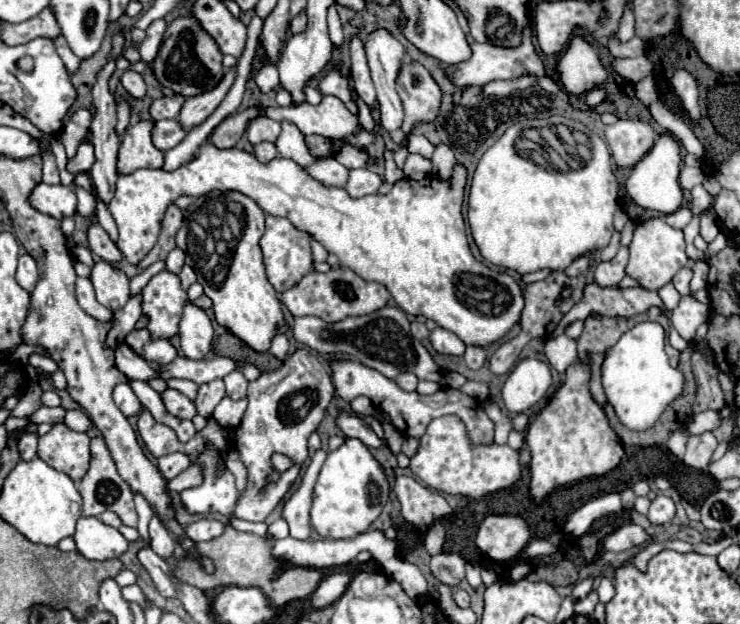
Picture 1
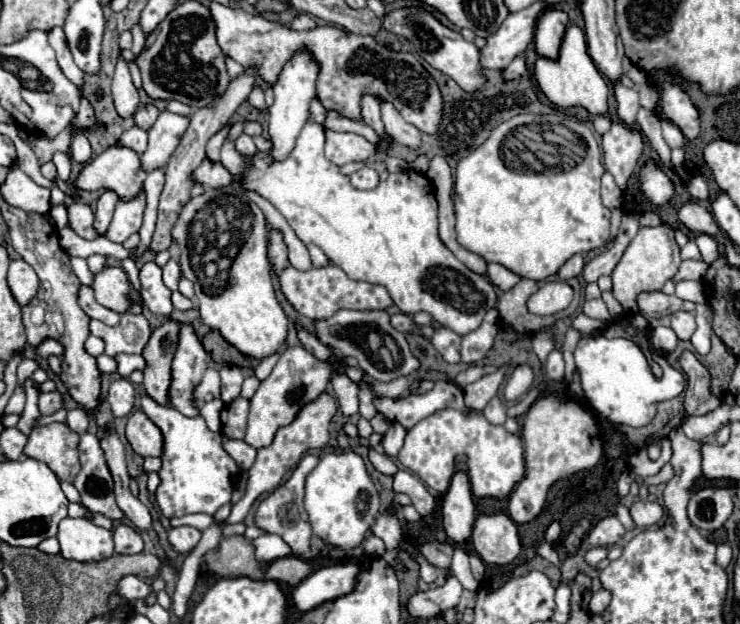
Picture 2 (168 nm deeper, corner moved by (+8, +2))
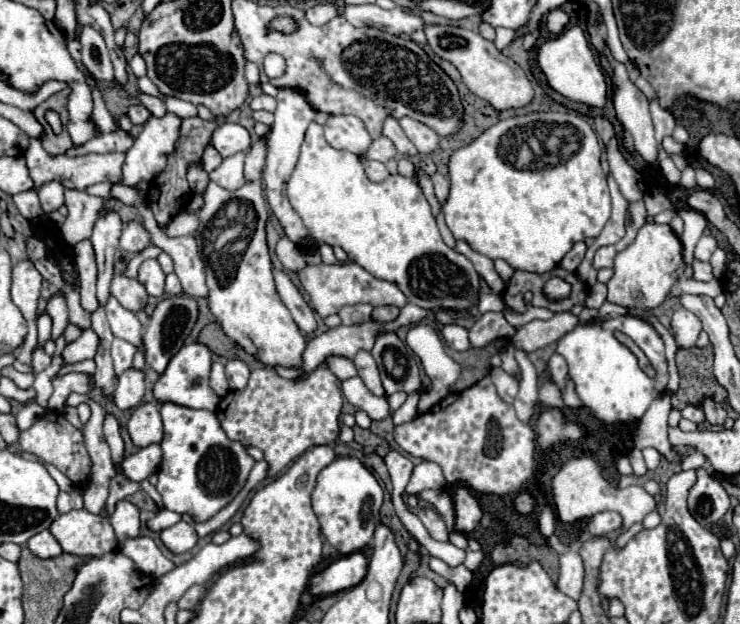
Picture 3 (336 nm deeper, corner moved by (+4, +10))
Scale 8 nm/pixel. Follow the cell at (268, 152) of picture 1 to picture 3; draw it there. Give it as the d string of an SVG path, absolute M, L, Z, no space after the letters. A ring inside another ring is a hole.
M227 121L219 125L219 129L215 129L211 145L221 153L221 157L231 157L239 151L245 153L251 149L251 135L243 125Z

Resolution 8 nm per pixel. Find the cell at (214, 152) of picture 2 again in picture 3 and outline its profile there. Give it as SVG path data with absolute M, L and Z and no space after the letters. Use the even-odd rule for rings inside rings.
M207 145L205 153L203 153L203 169L209 173L209 171L217 169L221 165L221 161L223 161L223 157L219 155L219 151L213 145Z

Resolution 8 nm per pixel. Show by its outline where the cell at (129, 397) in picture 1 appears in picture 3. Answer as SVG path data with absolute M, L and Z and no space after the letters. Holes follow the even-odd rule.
M127 369L119 377L113 401L119 409L133 409L141 403L146 391L145 376L137 369Z

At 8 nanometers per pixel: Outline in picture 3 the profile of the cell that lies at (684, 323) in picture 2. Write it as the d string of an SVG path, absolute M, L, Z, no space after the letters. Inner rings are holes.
M677 309L673 313L671 333L673 333L673 337L675 337L675 341L677 341L679 347L691 347L691 345L695 345L695 341L699 337L699 331L701 331L701 321L691 311Z

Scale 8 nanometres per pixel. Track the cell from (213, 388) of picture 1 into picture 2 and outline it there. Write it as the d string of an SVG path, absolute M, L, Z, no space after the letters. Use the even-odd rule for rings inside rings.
M207 369L199 387L195 389L195 399L205 403L205 401L211 401L215 397L219 397L219 387L221 387L221 381L219 381L219 373L215 369Z

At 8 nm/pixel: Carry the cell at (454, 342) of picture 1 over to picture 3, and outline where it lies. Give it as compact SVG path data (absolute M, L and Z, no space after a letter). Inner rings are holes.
M451 323L451 325L445 325L441 329L441 335L451 349L455 349L455 351L467 351L469 349L469 339L467 339L467 329L465 327Z

